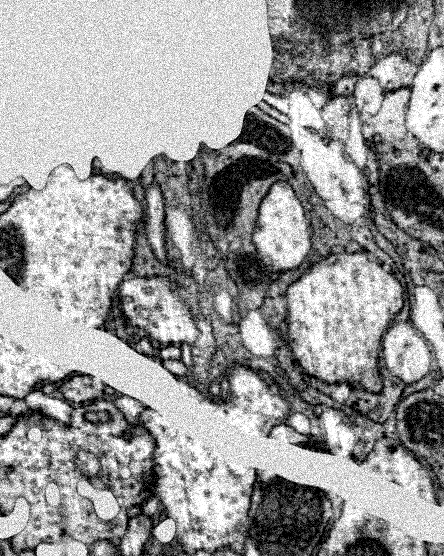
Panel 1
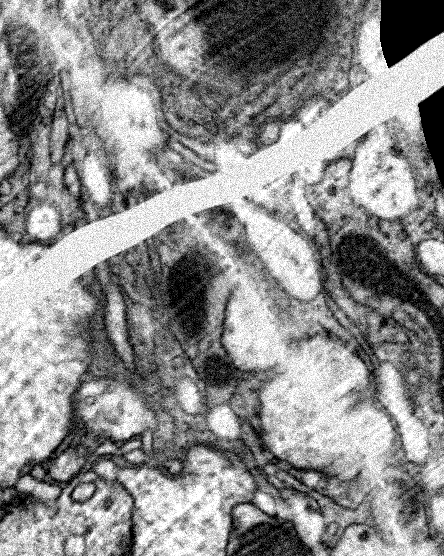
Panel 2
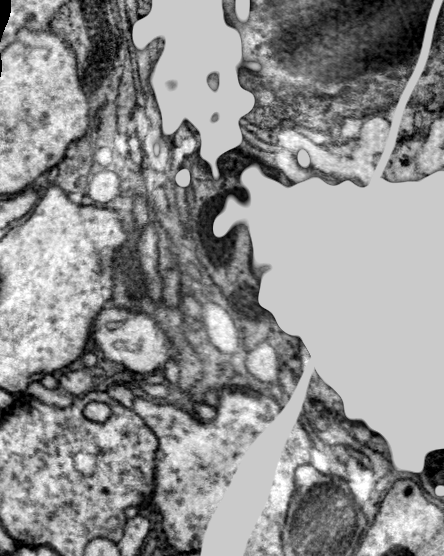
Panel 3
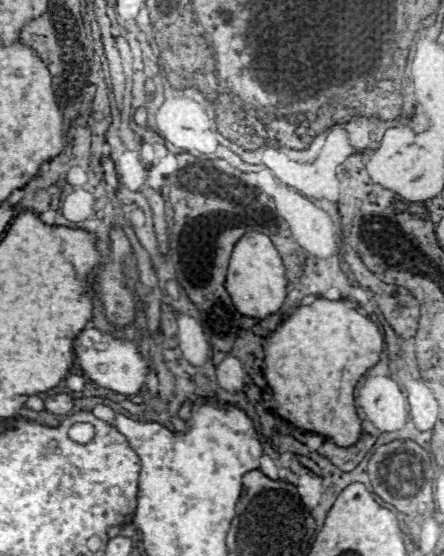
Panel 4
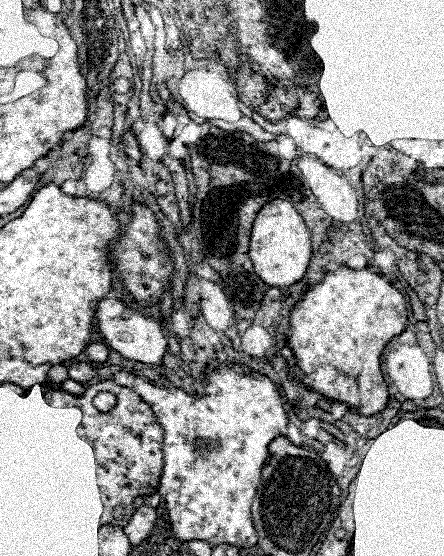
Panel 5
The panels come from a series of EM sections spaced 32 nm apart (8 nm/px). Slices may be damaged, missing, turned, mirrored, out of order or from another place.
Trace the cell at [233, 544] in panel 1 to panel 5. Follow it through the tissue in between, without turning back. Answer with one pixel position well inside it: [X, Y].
[216, 445]

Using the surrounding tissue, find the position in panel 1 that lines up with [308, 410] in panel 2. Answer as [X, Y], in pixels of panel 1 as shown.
[332, 321]

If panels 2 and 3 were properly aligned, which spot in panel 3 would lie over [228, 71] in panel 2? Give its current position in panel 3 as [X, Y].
[306, 66]

